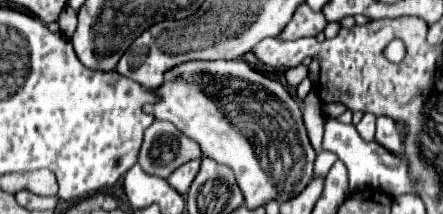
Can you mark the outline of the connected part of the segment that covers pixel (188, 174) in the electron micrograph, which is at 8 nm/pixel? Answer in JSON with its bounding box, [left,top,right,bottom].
[166,159,200,195]

